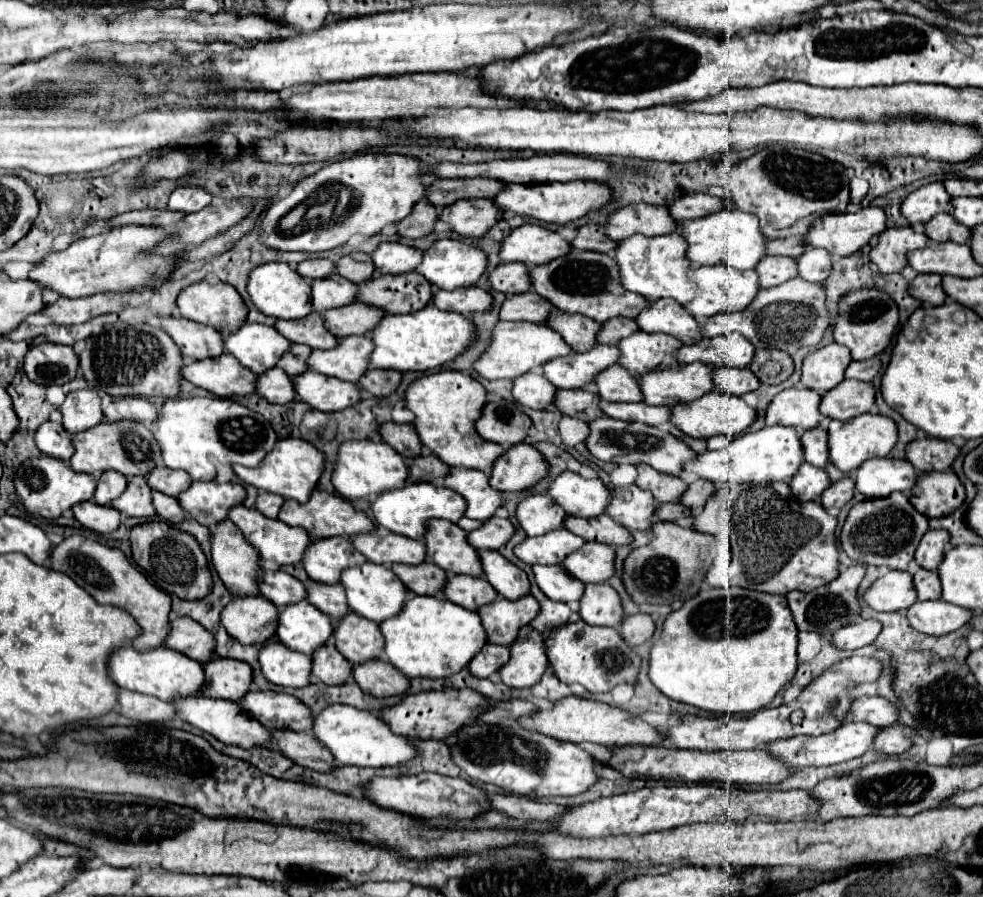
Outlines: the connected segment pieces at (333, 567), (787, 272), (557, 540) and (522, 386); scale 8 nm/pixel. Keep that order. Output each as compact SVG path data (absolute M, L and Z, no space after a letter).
M348 536L314 540L308 544L302 556L306 574L312 580L326 584L338 584L338 572L342 568L350 568L362 562L366 562L366 558L360 552L354 552Z
M764 256L754 270L758 272L760 288L772 288L796 276L794 258L786 256Z
M558 528L542 536L524 538L514 546L514 554L526 564L560 564L560 560L566 558L566 552L578 550L584 542L586 540L580 536Z
M526 372L512 380L512 394L516 402L528 408L548 408L552 404L556 388L540 374L540 372Z

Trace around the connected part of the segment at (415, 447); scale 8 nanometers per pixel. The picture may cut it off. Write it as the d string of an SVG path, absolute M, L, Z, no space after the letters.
M384 422L378 428L378 432L380 432L382 440L386 444L390 444L404 458L414 458L414 456L418 456L422 452L422 444L420 444L420 440L416 444L416 432L414 432L414 426L410 426L410 424Z

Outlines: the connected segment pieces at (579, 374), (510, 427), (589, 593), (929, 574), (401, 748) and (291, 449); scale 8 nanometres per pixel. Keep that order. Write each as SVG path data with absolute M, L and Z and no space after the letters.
M596 344L592 350L582 354L568 354L562 358L548 360L542 364L542 374L558 388L584 388L596 372L616 364L618 348Z
M490 396L482 408L482 416L476 420L478 434L494 444L514 446L528 434L532 420L520 410L516 402L508 402L500 396Z
M586 584L580 598L580 620L590 626L618 626L624 618L620 598L608 584Z
M924 568L914 574L914 588L918 592L918 600L936 600L940 598L938 592L942 592L938 584L938 574Z
M330 704L320 714L316 714L312 722L312 734L340 766L350 764L380 768L402 764L402 760L410 760L410 756L414 756L414 748L410 746L408 738L392 734L390 728L382 724L376 714L358 710L348 704Z
M284 438L274 444L274 448L266 454L260 466L246 468L246 466L234 464L232 470L242 482L252 484L258 490L266 490L282 498L292 498L302 504L308 500L310 492L314 490L322 472L322 464L324 464L324 456L312 444L306 444L306 440L298 440L298 438Z

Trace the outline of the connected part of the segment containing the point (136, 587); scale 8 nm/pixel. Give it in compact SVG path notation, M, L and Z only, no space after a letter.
M72 534L64 538L60 544L56 544L50 552L50 558L46 560L46 566L64 572L70 576L80 588L84 588L96 602L100 604L114 604L130 612L130 616L140 626L140 636L132 640L132 646L136 650L148 650L164 644L164 638L168 634L168 612L170 612L170 596L162 592L160 588L152 586L124 556L124 552L116 548L108 548L104 544L98 544L86 536Z

